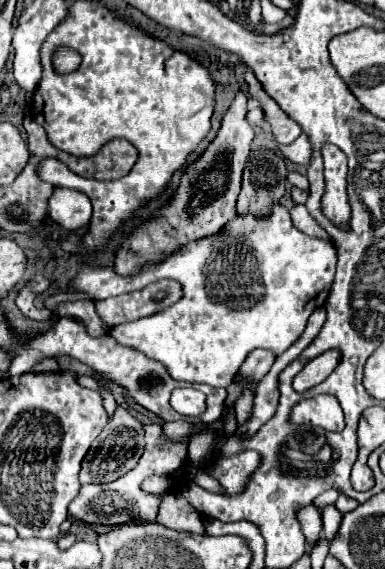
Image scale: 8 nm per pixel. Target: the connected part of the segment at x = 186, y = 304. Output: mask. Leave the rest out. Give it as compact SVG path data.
M276 202L268 216L238 214L232 218L216 236L186 244L180 252L172 252L160 260L160 264L146 264L136 276L120 276L112 268L94 268L82 264L74 280L68 284L68 290L52 294L44 304L60 304L74 300L104 300L110 296L120 296L124 292L140 290L146 284L160 278L174 278L182 284L184 296L170 308L162 312L129 323L110 328L109 334L120 344L144 352L148 358L162 362L170 376L184 382L202 382L208 386L228 388L234 374L246 360L248 352L254 348L268 348L276 354L282 354L306 328L306 320L314 308L322 306L328 298L336 270L336 250L330 242L310 238L294 228L290 212L286 206Z

